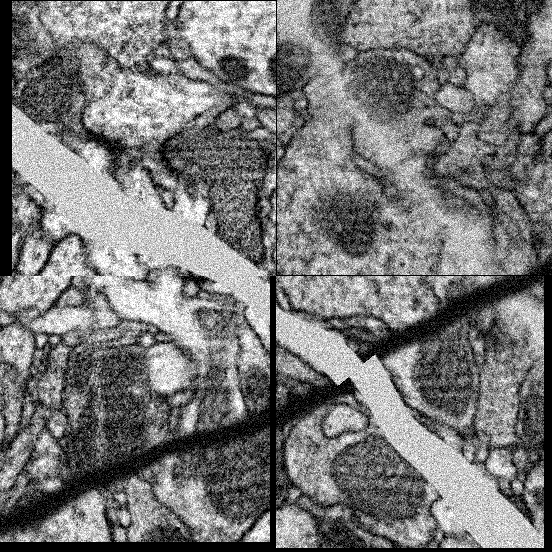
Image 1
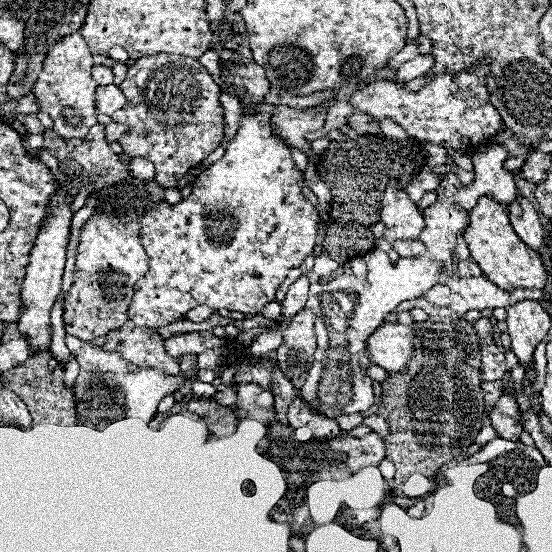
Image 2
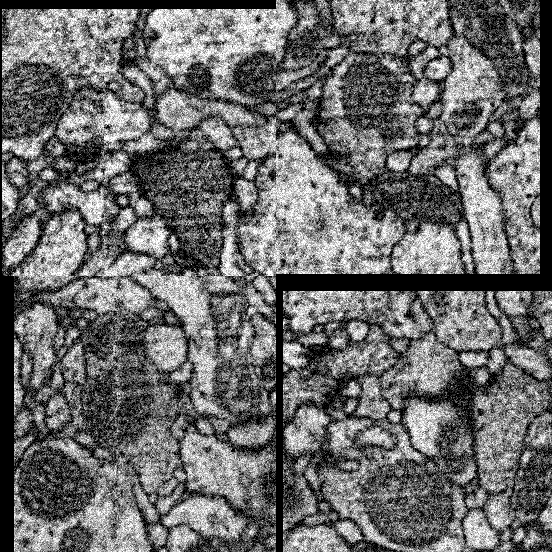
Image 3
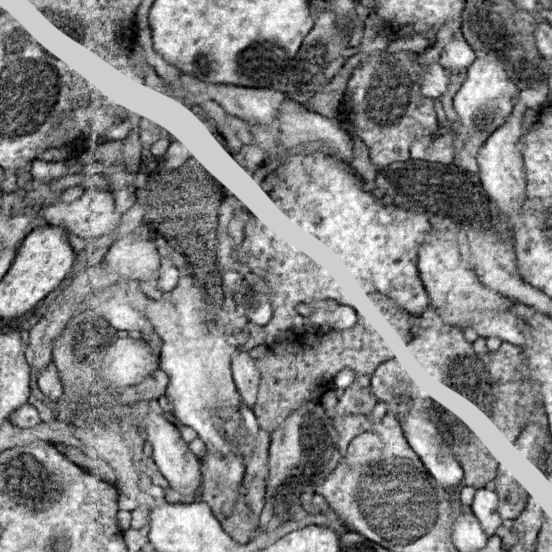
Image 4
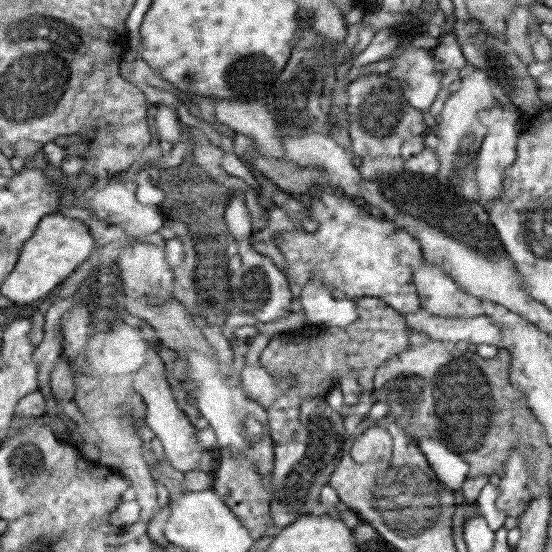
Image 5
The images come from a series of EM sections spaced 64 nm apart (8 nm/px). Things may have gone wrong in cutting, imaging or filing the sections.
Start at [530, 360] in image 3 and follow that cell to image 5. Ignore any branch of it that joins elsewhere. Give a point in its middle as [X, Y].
[480, 330]

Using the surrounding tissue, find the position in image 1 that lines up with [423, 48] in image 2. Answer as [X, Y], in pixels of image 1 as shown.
[159, 47]

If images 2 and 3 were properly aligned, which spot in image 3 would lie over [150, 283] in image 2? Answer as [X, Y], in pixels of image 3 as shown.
[407, 298]

